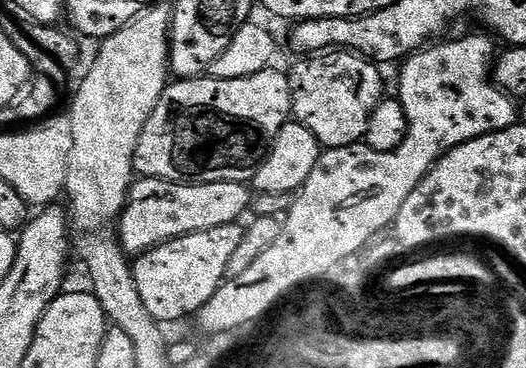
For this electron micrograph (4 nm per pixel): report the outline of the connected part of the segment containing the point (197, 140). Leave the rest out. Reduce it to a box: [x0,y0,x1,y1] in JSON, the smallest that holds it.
[133,68,293,183]

